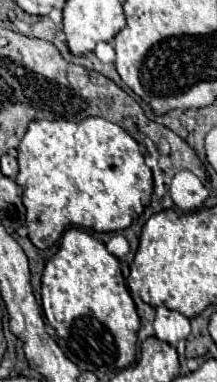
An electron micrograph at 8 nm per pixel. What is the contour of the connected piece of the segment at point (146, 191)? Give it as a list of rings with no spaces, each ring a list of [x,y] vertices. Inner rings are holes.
[[[84,118],[80,122],[34,120],[18,146],[20,172],[16,184],[24,188],[28,238],[40,250],[56,244],[70,226],[92,228],[96,232],[116,232],[128,228],[148,206],[152,196],[152,172],[144,164],[138,142],[118,124],[104,118]]]

